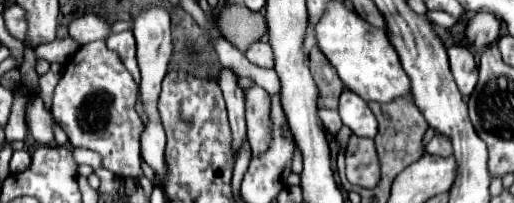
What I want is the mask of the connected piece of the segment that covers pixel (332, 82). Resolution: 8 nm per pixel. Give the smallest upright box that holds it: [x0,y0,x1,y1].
[309,47,345,109]

